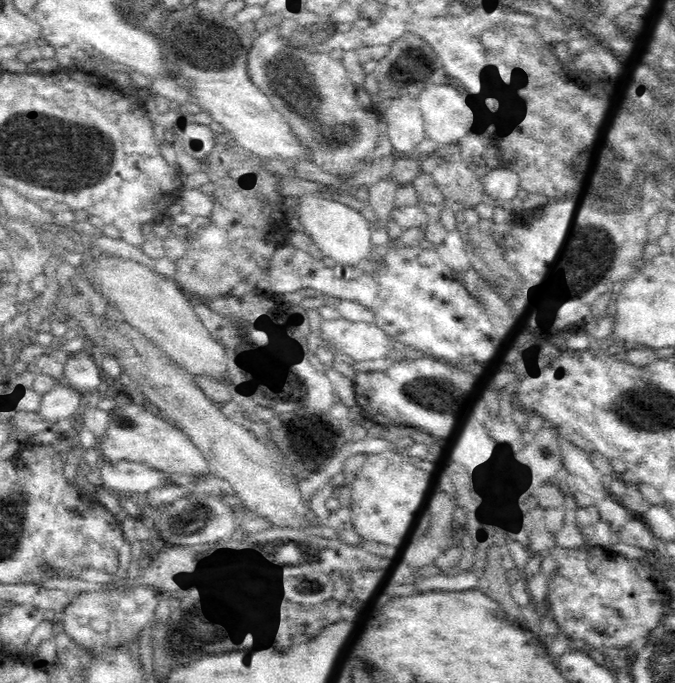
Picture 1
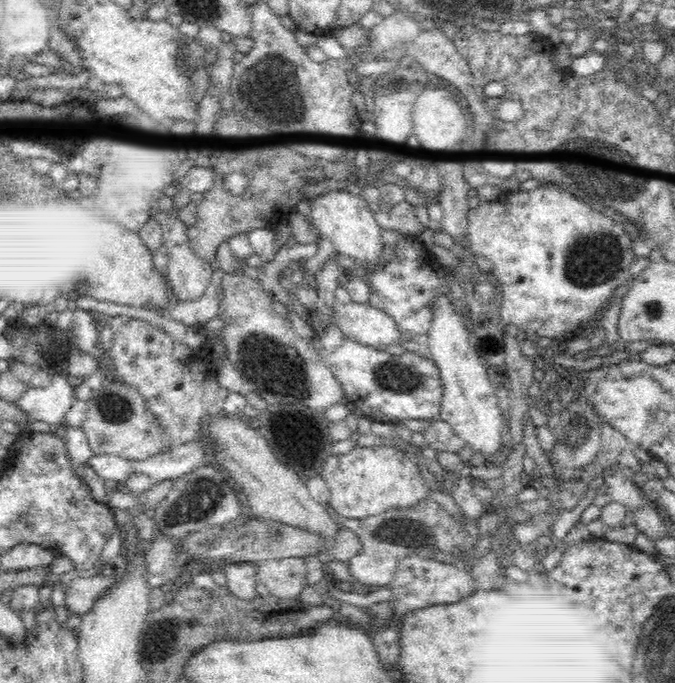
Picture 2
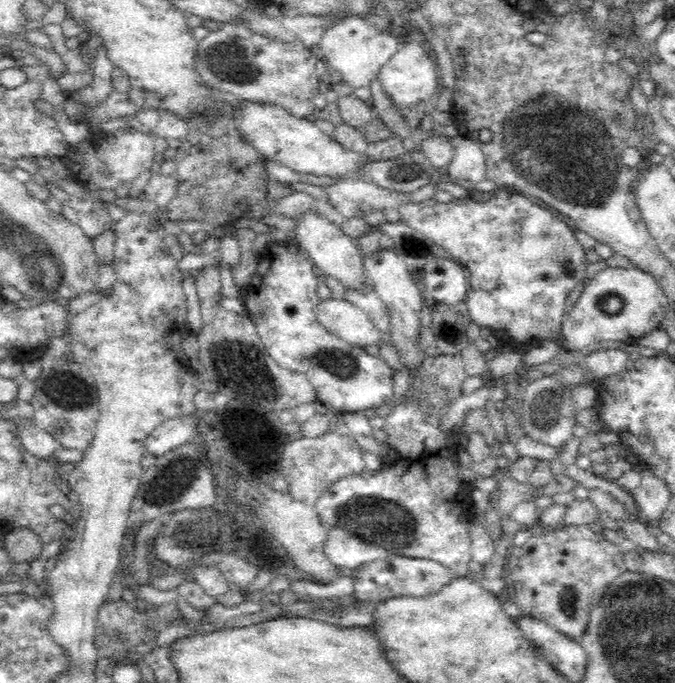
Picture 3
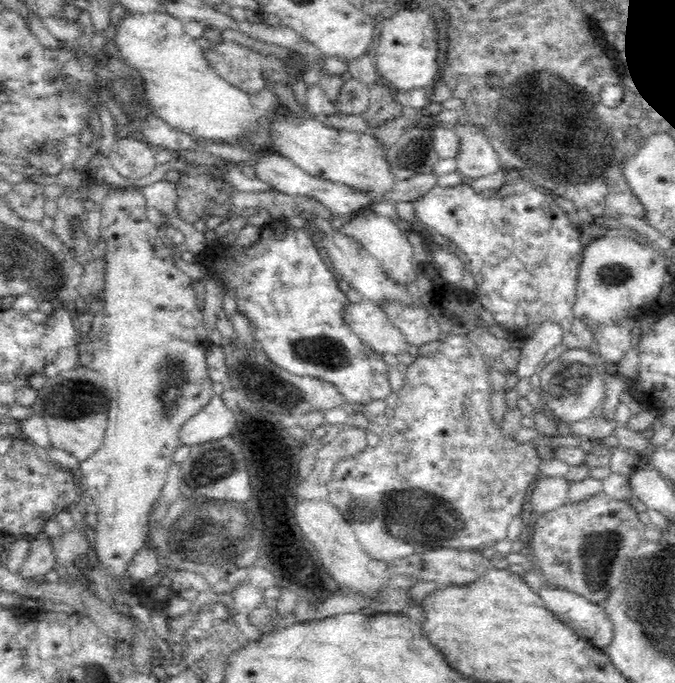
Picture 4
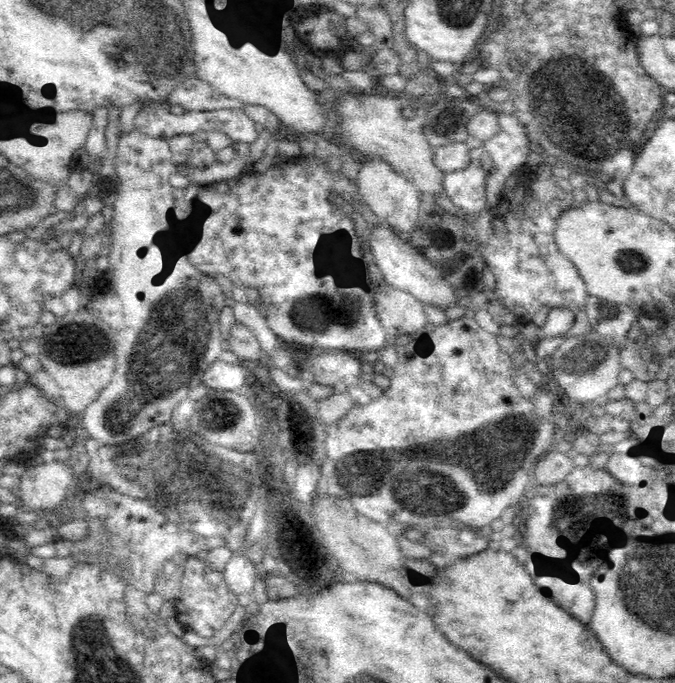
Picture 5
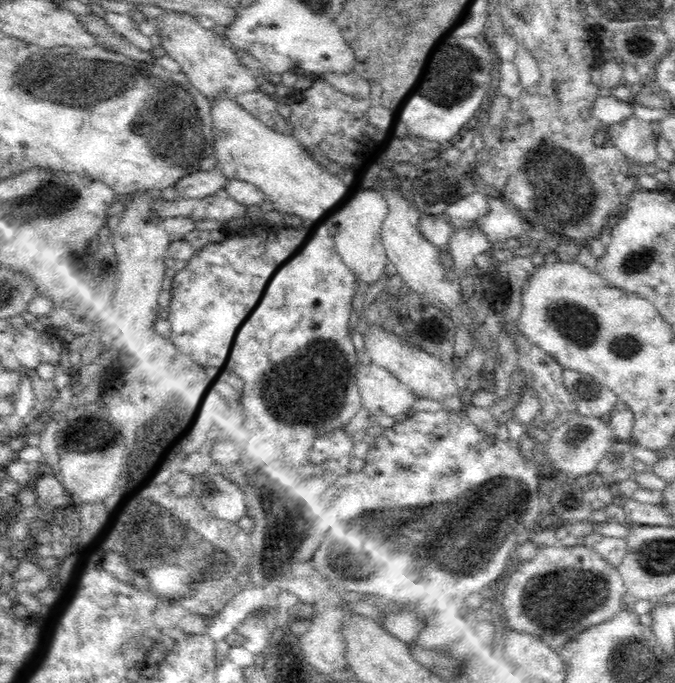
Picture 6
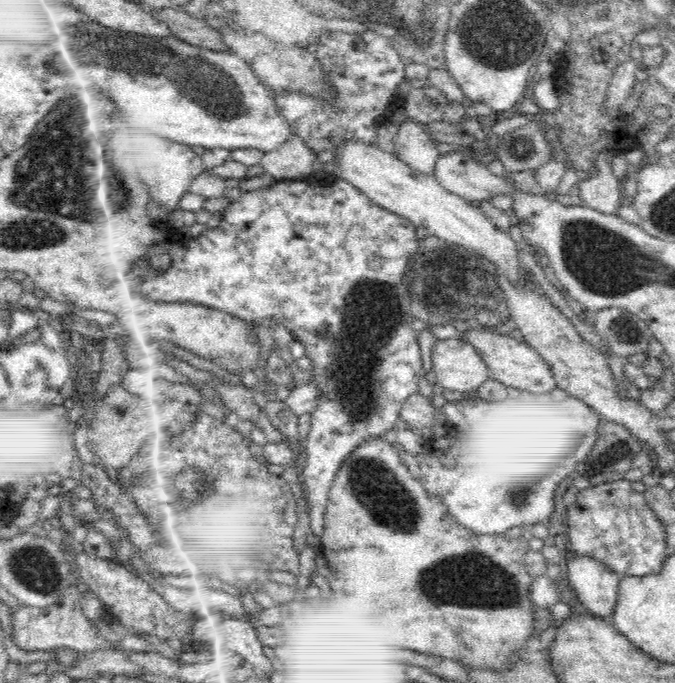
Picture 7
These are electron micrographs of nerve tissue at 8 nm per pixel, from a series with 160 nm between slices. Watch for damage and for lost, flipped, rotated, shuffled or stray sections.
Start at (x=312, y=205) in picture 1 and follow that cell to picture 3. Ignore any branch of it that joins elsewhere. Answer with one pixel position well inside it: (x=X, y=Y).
(x=324, y=245)

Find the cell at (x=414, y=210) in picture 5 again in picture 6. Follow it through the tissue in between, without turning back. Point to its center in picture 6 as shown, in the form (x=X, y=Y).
(x=356, y=232)

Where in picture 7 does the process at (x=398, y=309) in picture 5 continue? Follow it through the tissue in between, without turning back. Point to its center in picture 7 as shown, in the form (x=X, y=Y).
(x=457, y=369)

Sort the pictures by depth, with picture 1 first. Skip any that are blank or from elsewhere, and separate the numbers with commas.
1, 2, 3, 4, 5, 6, 7

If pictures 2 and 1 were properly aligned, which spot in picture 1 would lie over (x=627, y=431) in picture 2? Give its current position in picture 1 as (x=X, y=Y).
(x=606, y=434)

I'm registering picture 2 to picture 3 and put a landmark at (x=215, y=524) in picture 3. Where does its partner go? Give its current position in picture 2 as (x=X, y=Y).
(x=256, y=535)

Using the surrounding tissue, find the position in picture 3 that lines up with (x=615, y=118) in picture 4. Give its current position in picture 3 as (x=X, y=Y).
(x=621, y=140)

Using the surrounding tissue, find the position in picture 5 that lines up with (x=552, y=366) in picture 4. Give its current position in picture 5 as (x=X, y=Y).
(x=555, y=350)

